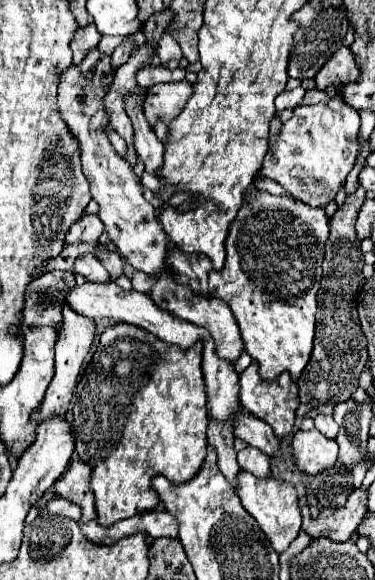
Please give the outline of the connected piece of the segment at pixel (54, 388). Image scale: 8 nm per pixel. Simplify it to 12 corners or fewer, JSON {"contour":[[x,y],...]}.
{"contour":[[62,308],[56,374],[38,422],[66,414],[76,376],[94,342],[94,320]]}

